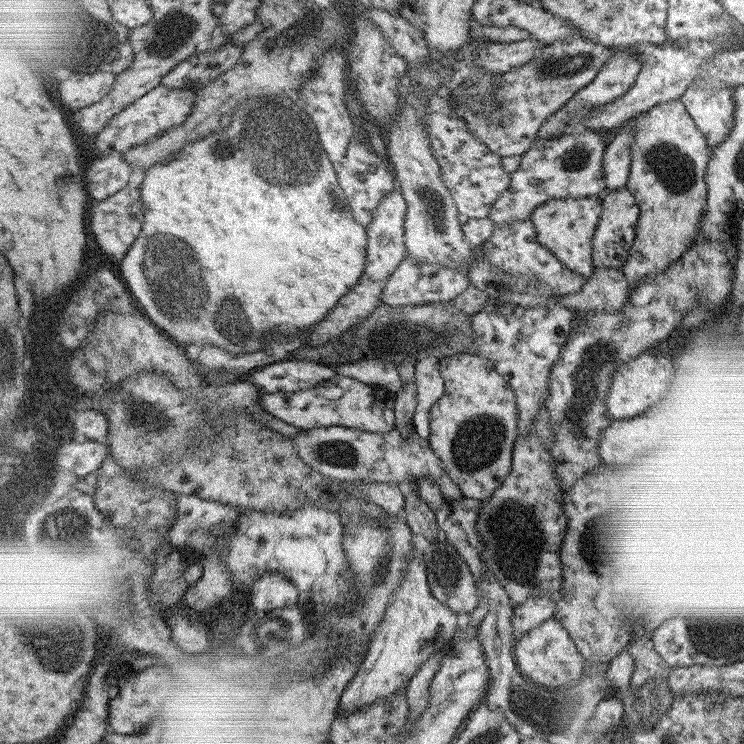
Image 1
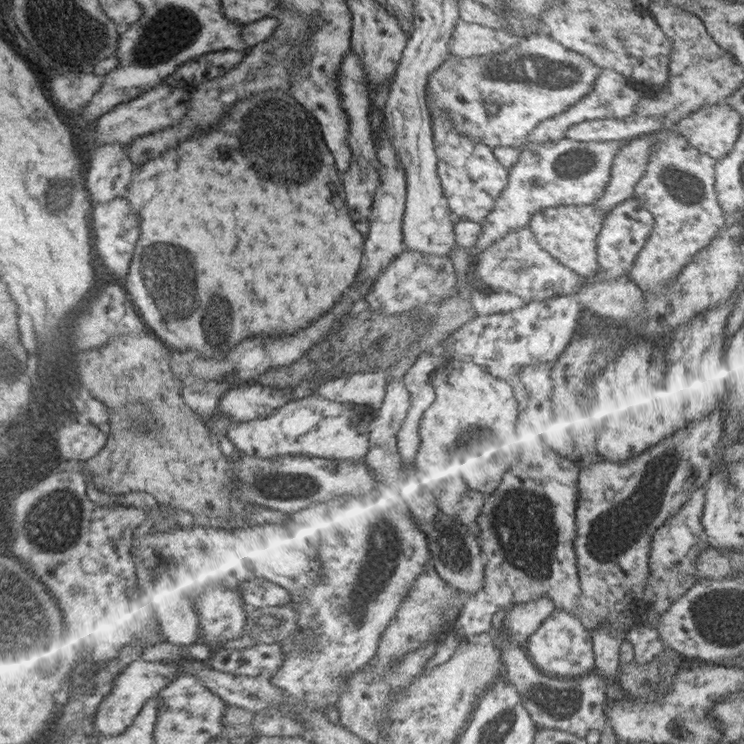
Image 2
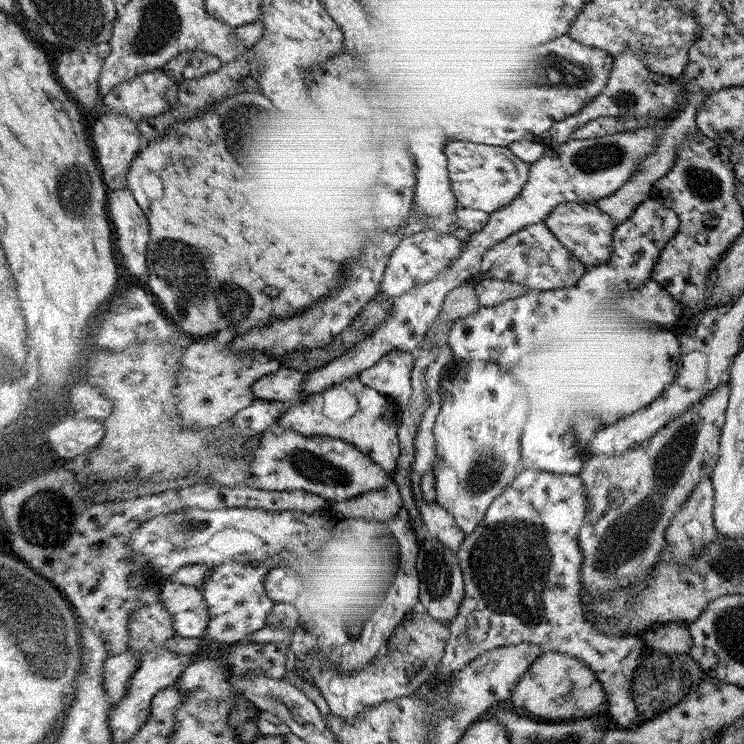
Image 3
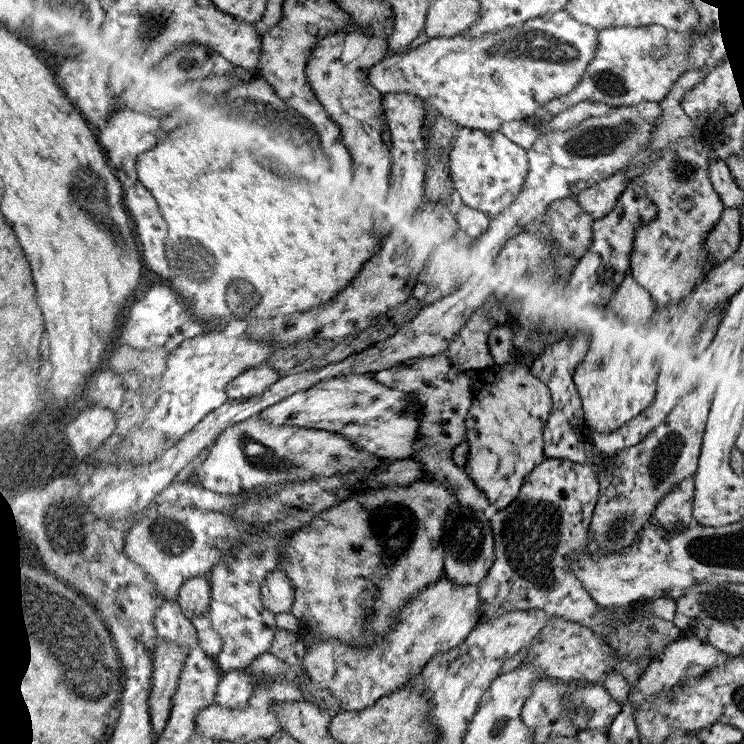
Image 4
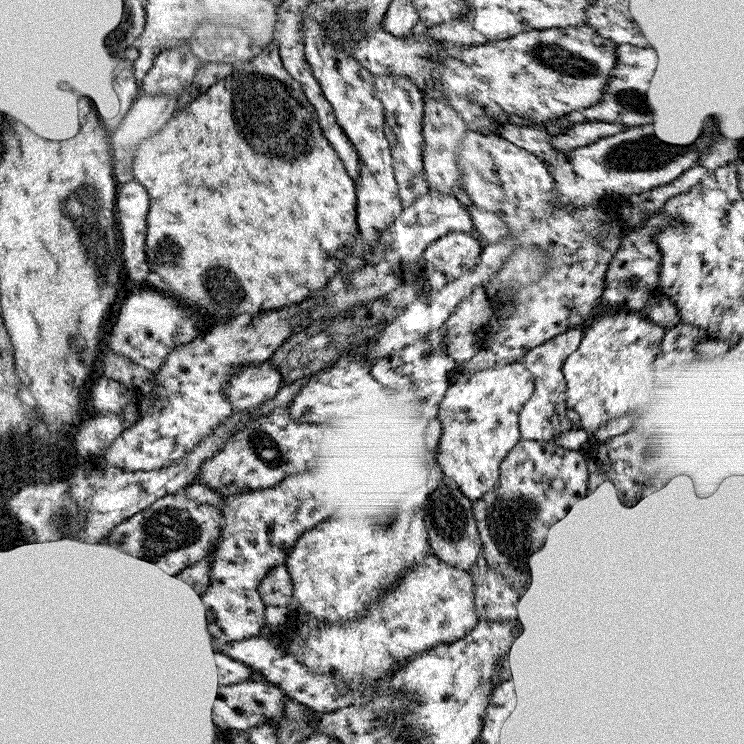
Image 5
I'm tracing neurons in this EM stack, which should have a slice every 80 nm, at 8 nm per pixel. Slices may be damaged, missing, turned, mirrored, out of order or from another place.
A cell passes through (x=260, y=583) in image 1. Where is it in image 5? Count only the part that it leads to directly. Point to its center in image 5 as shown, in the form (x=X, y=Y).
(x=277, y=586)

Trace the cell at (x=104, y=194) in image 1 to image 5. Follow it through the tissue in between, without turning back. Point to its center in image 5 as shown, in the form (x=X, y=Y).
(x=148, y=115)

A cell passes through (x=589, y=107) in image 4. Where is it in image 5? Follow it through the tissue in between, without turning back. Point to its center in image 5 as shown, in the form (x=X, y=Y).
(x=587, y=134)

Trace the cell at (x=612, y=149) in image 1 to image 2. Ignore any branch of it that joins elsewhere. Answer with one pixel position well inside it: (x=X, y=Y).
(x=627, y=172)

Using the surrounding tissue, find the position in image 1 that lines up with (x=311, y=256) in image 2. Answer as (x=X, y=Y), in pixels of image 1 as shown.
(x=312, y=252)

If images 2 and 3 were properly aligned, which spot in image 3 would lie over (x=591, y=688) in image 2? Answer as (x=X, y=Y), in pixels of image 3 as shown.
(x=593, y=723)

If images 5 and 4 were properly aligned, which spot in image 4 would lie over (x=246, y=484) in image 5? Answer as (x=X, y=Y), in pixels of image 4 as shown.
(x=230, y=480)

